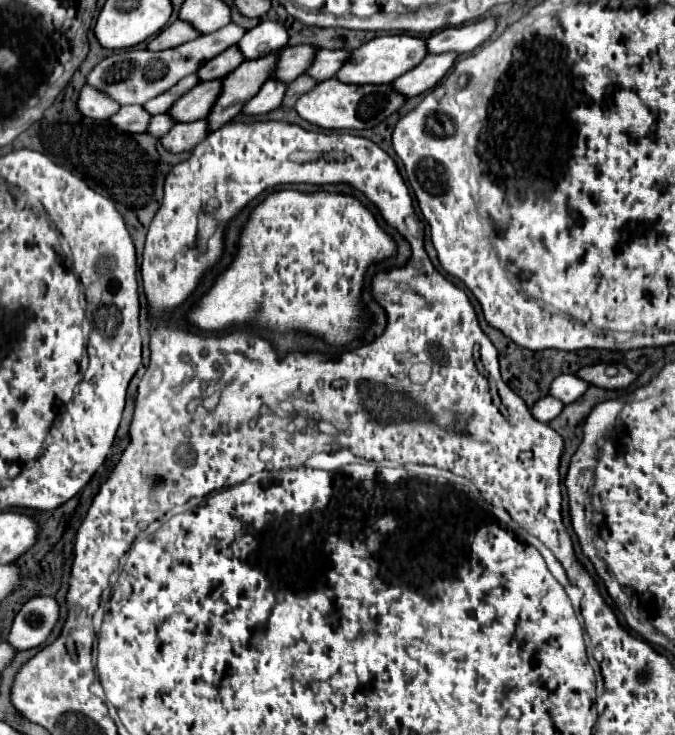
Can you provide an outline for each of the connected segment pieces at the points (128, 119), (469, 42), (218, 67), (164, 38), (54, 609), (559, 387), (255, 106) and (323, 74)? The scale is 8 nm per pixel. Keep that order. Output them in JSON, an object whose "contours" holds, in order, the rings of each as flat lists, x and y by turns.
{"contours":[[[122,106,116,114,112,114,108,122,118,130,134,134,134,132,146,132,148,120,150,116,142,106]],[[492,18,480,20,474,24,464,24,460,28,444,28,426,40,428,54,444,54,444,52,456,52,456,54,468,54,476,50,496,28,496,22]],[[236,46,224,50,224,54,218,54,216,58,208,60,196,74,198,78,204,82,204,80,220,80,224,78,226,74,230,74,234,68,238,68,242,64,242,56,238,52]],[[172,22,168,24,158,36,154,36,150,42,148,42,148,50,152,52,158,52,158,50,164,50,164,48,174,48,174,46,180,46,188,40,194,40,198,38,200,34,196,30,192,30,192,26,188,22]],[[36,596,28,600,16,614,6,642,18,652,40,646,58,622,58,614,58,604,52,596]],[[562,374,562,376,554,378,548,394,552,398,558,398,566,406,566,404,578,400,586,392,586,388,588,388,588,384,584,380,580,380,578,376,574,376,574,374]],[[266,80,262,84,260,92,246,102,246,106,242,108,242,114,244,116,268,114,270,110,274,110,274,108,280,106,280,102,284,98,284,92,286,92,286,84,276,82,276,80]],[[318,50,314,54,314,60,312,60,310,68,306,68,306,74,310,78,314,78,316,82,328,80,336,74,340,64,346,62,348,54,350,54,348,50]]]}

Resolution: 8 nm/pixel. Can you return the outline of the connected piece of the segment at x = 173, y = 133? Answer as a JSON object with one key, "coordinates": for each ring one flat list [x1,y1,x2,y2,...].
{"coordinates":[[196,120,190,124,176,124,172,126,172,130,168,134,164,134,160,138,160,144,168,150,168,152,190,152,198,142,202,142,208,132,206,132,208,122,206,120]]}

